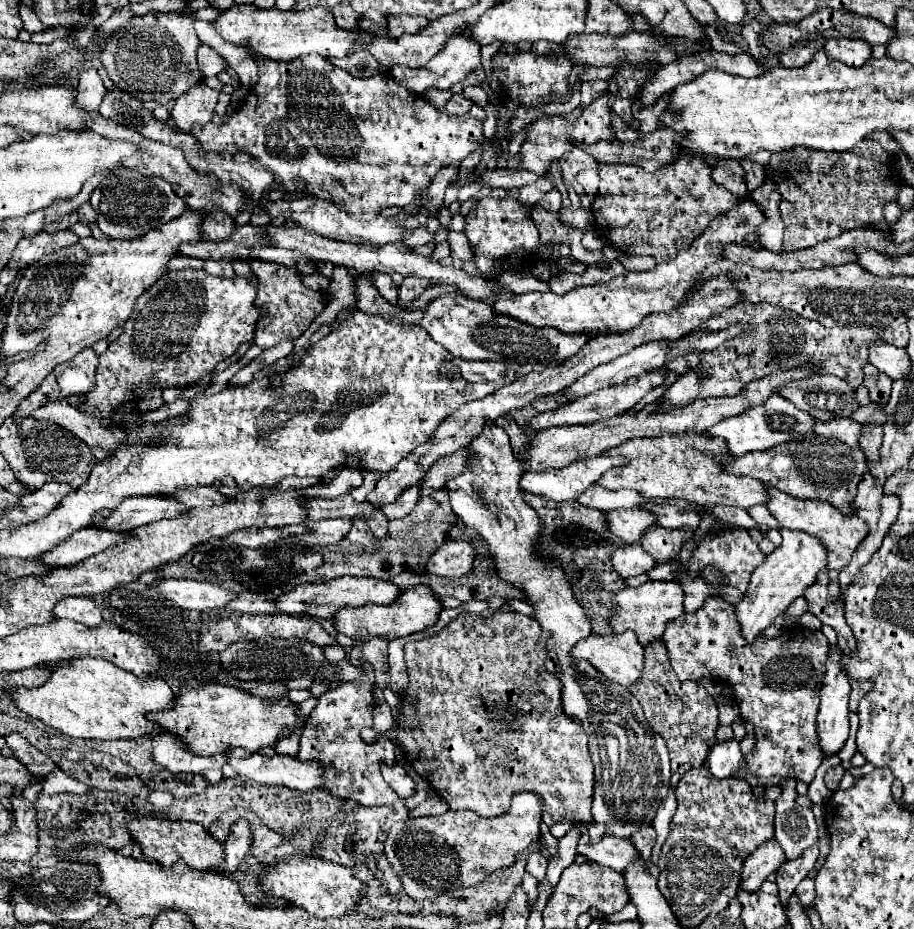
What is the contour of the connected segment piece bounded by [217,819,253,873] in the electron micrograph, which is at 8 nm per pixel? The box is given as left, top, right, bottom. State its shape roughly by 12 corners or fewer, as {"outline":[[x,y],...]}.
{"outline":[[247,819],[231,825],[225,863],[219,873],[233,873],[253,843]]}

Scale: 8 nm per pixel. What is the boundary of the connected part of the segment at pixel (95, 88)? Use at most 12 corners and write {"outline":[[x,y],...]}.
{"outline":[[97,69],[81,71],[75,103],[97,113],[105,91]]}

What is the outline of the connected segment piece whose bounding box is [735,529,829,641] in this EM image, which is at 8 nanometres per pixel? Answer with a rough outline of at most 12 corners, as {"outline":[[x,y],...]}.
{"outline":[[815,535],[783,543],[753,571],[737,619],[753,641],[827,571]]}

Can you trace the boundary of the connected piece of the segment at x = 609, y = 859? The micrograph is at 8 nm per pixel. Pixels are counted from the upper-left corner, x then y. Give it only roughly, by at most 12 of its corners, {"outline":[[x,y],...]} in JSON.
{"outline":[[585,825],[577,853],[623,873],[641,857],[629,839],[607,835],[589,845]]}

